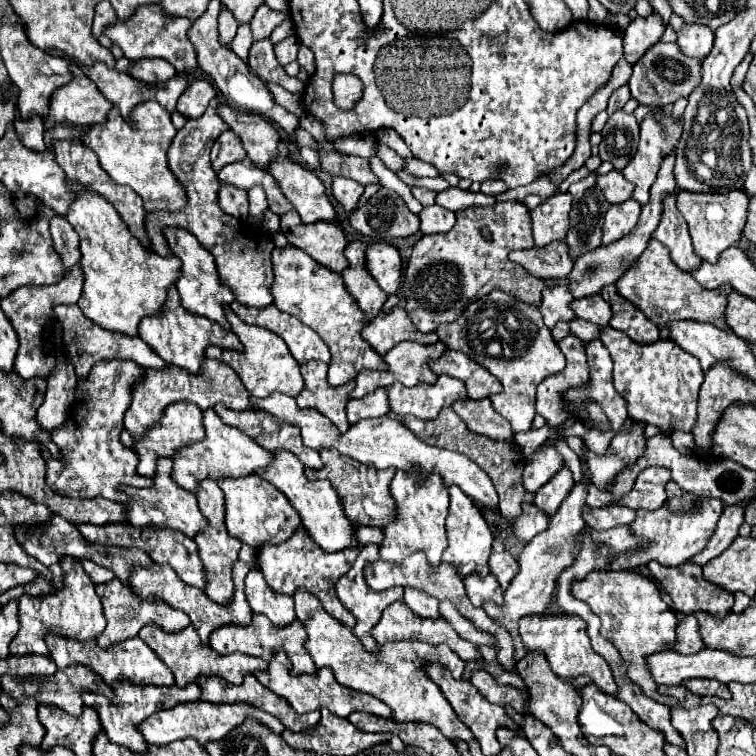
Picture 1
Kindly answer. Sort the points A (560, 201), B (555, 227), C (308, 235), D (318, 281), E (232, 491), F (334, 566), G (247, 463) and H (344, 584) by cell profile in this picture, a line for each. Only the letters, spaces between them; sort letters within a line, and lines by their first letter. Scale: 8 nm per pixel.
A B
C
D
E
F
G
H

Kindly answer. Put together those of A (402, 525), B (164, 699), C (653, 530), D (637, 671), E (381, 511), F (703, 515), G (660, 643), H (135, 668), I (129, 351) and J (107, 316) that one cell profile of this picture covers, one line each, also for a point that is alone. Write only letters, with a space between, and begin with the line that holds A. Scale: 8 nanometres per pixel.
A
B
C F
D G
E
H
I
J

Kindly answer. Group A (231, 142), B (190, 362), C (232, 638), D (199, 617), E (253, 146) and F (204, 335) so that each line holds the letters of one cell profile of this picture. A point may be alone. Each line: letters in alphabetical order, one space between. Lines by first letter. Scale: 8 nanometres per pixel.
A
B F
C
D
E

